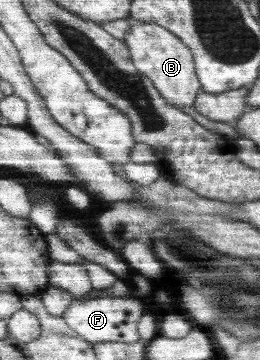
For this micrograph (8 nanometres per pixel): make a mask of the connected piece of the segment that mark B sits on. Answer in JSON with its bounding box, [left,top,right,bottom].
[123,19,201,108]

